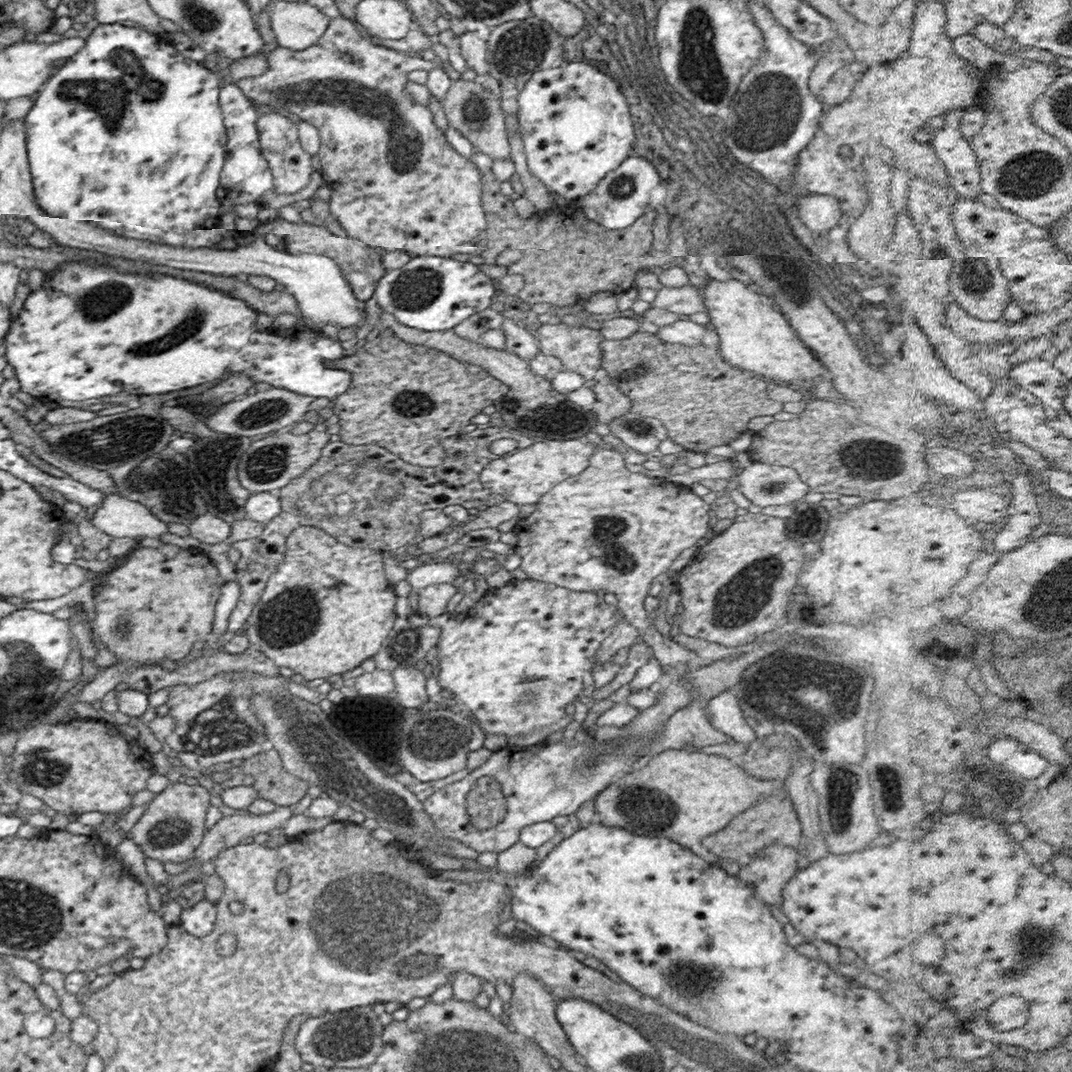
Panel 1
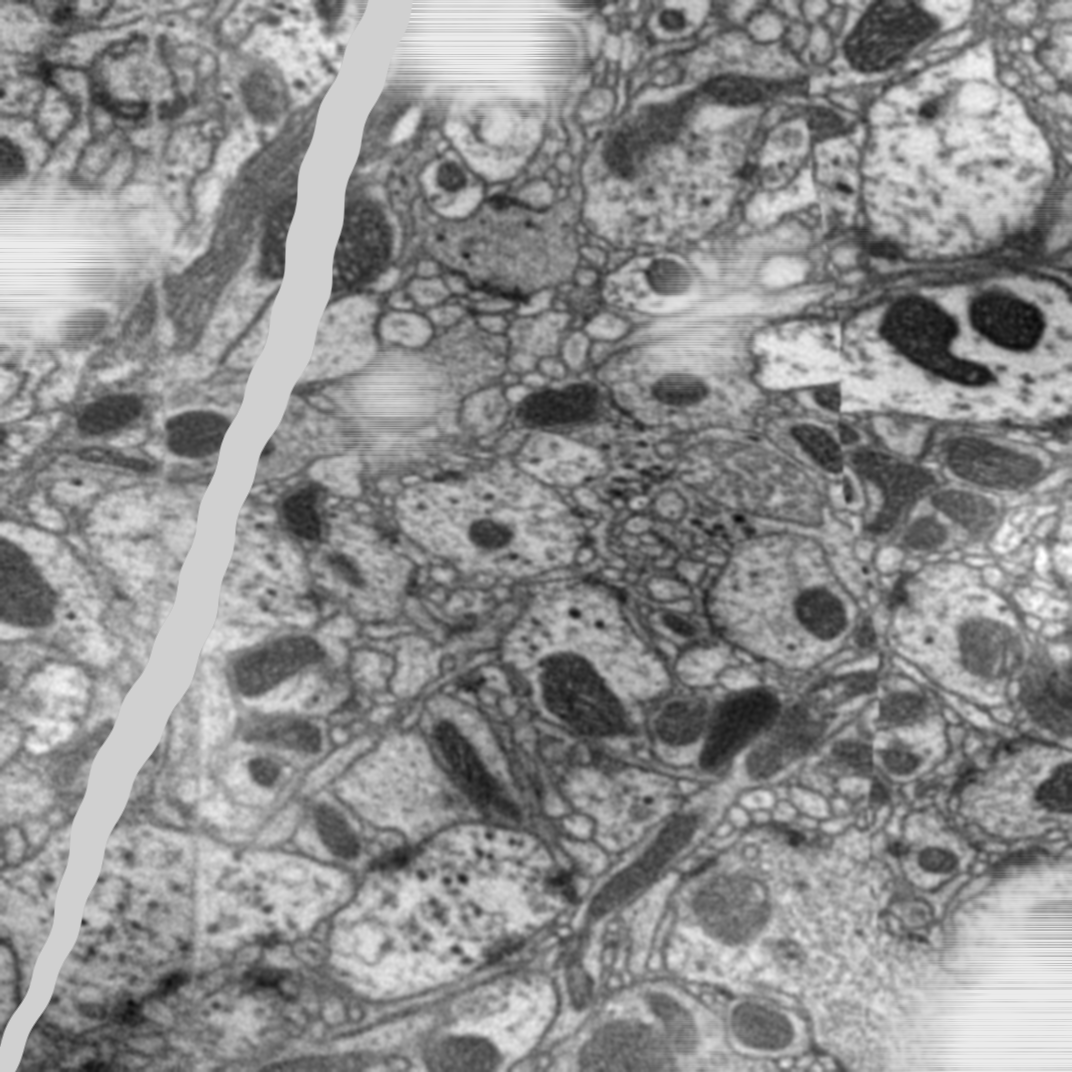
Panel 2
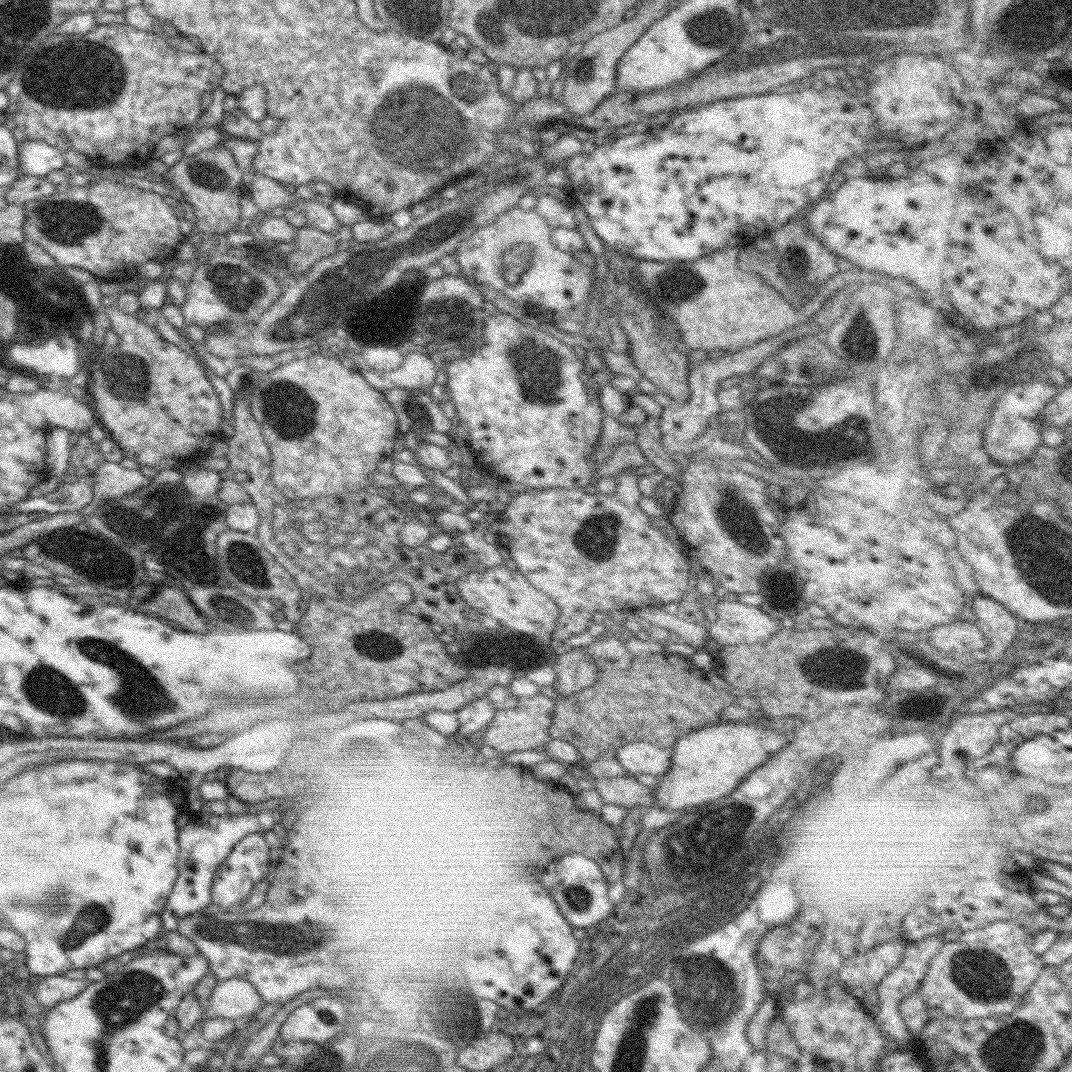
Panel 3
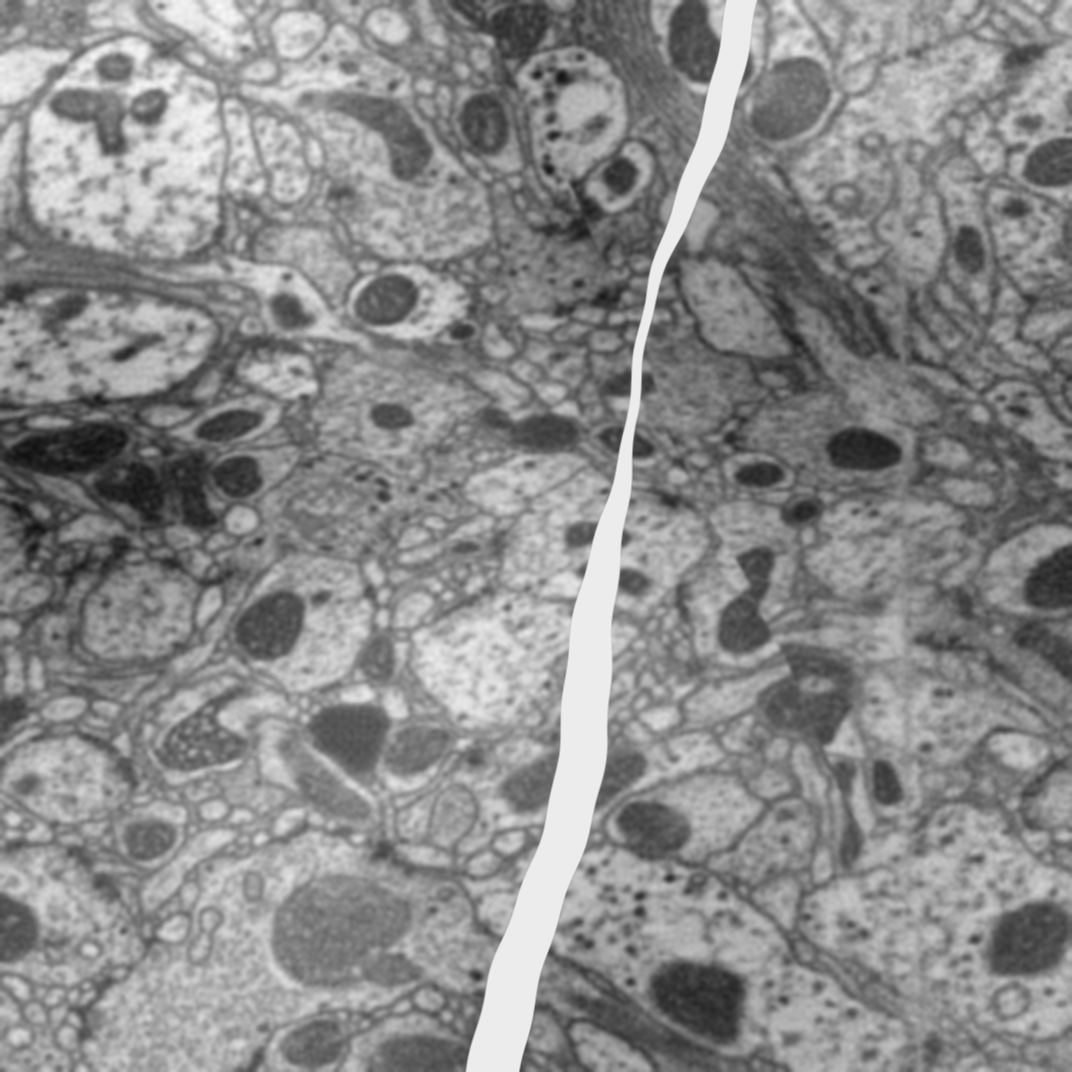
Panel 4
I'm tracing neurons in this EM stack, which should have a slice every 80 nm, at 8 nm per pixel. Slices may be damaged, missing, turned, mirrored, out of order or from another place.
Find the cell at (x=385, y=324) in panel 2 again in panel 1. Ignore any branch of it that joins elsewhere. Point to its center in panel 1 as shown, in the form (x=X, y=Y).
(x=687, y=333)

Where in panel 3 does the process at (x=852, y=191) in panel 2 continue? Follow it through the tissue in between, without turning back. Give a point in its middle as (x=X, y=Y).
(x=208, y=839)

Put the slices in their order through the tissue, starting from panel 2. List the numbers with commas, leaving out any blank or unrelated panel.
2, 3, 1, 4

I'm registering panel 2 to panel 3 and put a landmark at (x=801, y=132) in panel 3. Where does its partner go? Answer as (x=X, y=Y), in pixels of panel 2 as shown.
(x=363, y=972)

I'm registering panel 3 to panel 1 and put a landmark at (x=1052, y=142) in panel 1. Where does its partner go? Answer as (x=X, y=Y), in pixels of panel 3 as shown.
(x=994, y=1013)

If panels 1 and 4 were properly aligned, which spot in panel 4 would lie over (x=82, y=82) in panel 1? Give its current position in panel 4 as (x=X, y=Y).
(x=80, y=92)

